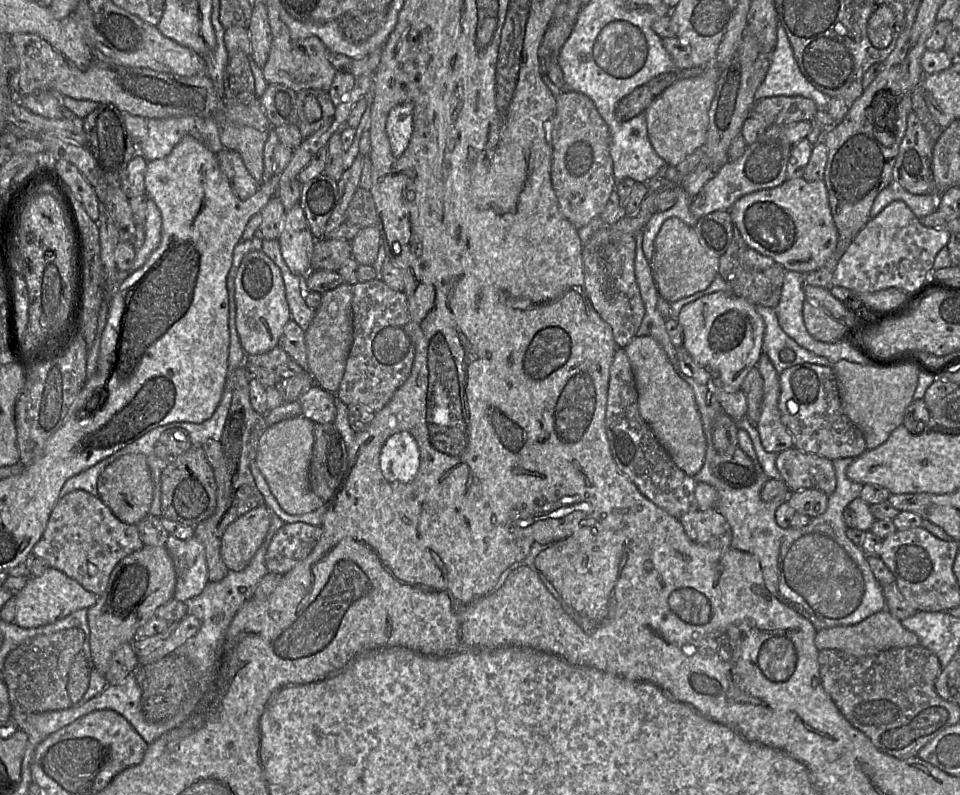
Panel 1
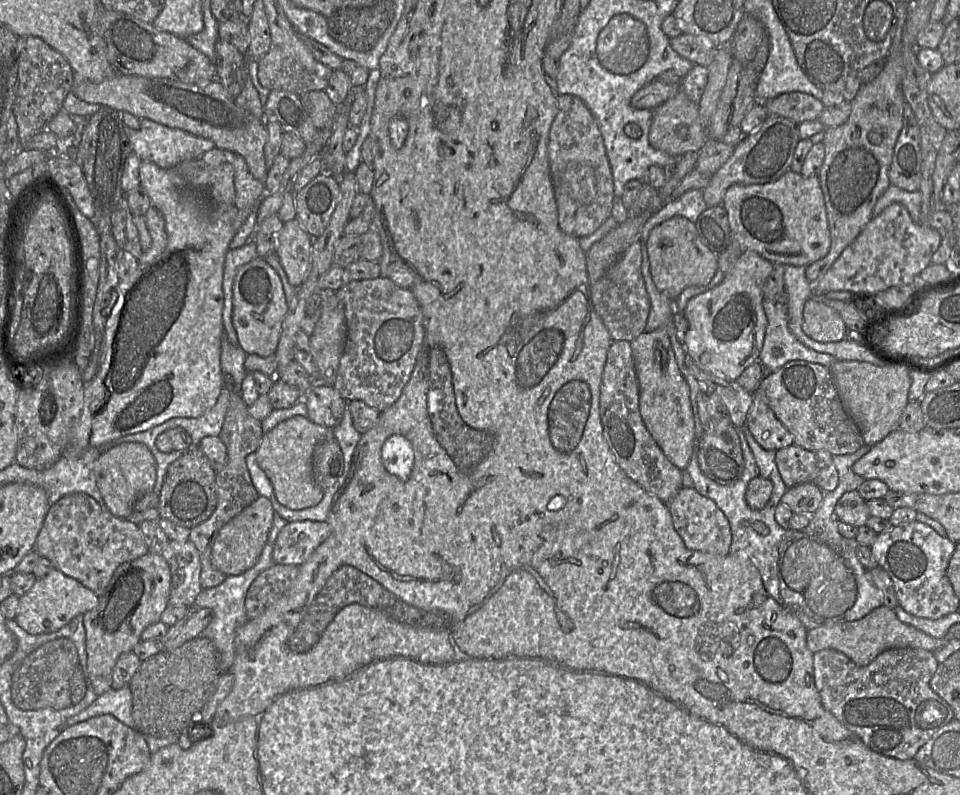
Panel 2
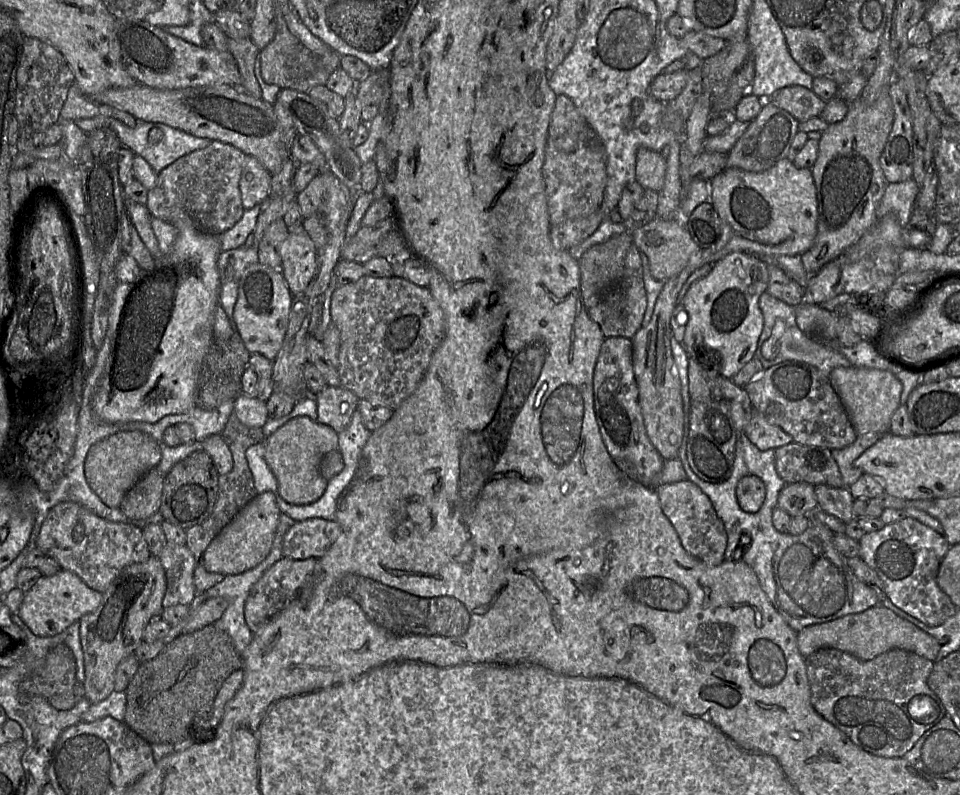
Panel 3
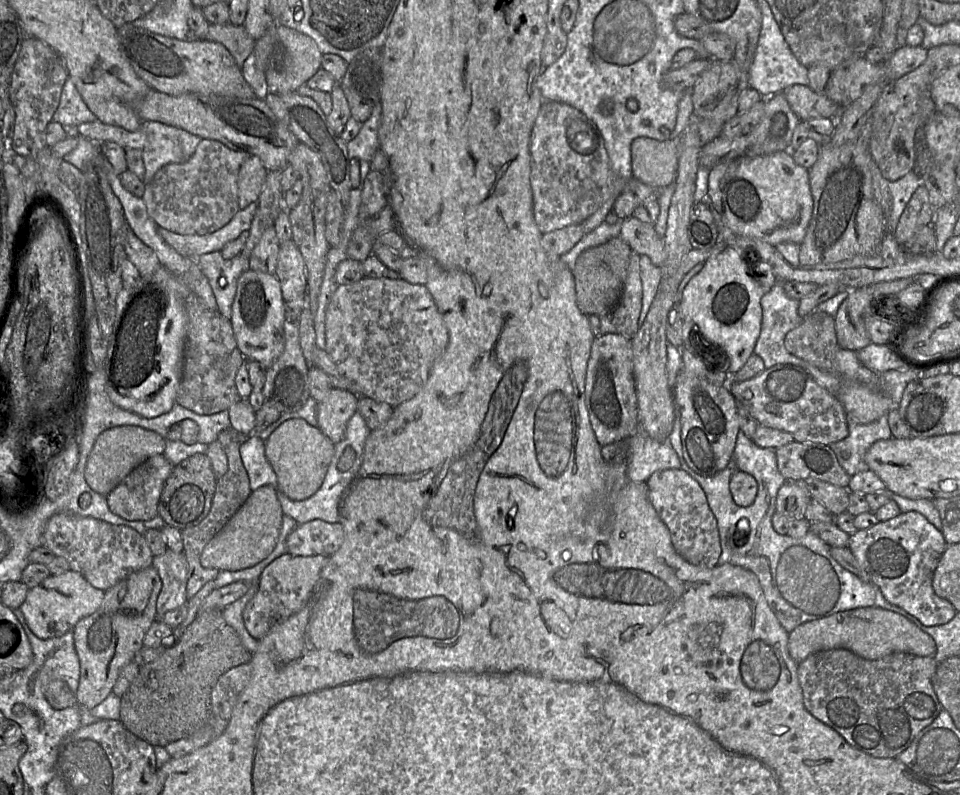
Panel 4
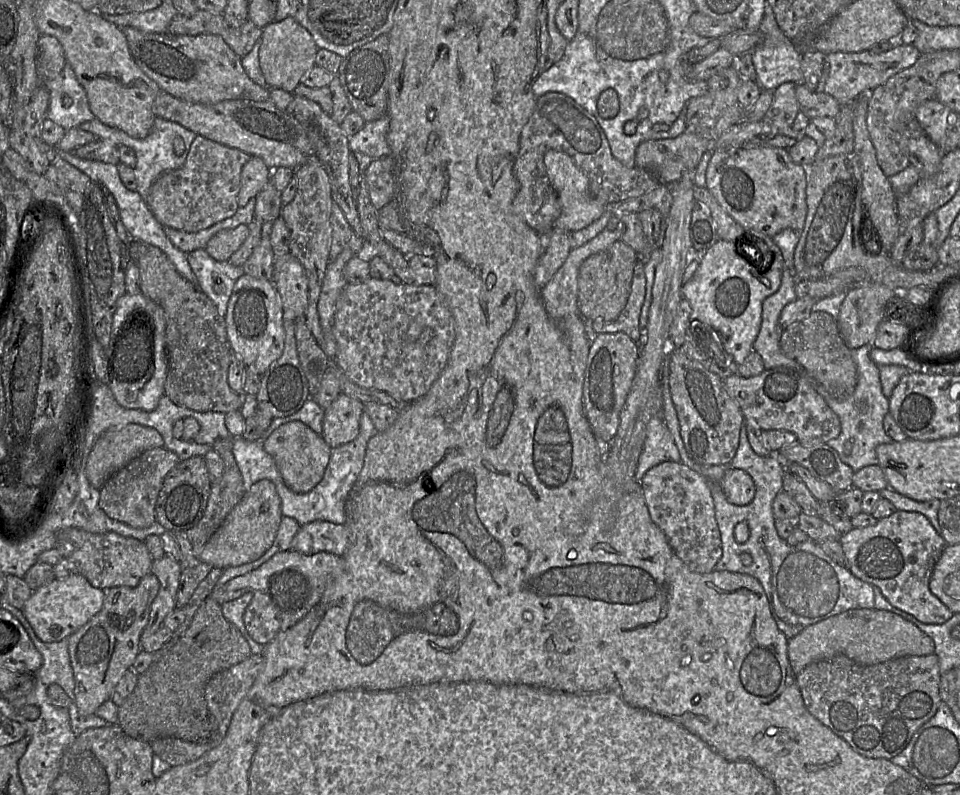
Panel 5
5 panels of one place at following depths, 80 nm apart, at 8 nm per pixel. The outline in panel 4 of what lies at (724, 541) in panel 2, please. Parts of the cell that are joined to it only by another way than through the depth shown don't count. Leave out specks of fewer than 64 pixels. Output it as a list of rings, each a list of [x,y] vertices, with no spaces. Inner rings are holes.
[[[681,468],[656,471],[645,483],[652,506],[669,529],[675,551],[692,565],[716,567],[722,552],[717,520],[700,484]]]

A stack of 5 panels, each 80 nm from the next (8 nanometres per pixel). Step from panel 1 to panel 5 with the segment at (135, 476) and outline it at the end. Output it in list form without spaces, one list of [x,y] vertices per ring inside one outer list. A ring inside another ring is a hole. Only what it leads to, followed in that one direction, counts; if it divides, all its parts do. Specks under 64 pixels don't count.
[[[128,424],[123,428],[112,428],[103,433],[94,444],[85,468],[86,477],[91,486],[100,490],[113,474],[140,454],[164,446],[163,437],[154,428],[139,424]]]

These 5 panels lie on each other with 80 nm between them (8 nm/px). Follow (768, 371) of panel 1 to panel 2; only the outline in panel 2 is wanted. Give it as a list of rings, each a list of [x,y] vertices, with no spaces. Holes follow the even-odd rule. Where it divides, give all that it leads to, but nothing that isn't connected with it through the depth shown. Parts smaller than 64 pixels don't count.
[[[759,387],[753,392],[747,426],[756,442],[764,450],[777,451],[793,444],[793,436],[775,416],[763,390]]]

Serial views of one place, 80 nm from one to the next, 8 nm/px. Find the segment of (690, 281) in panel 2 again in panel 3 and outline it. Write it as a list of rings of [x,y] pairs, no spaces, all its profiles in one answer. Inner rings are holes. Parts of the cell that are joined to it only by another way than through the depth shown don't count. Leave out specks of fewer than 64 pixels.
[[[656,217],[645,224],[634,224],[631,232],[633,245],[647,255],[652,276],[661,282],[678,275],[687,266],[690,257],[701,250],[692,239],[685,223],[677,219]]]

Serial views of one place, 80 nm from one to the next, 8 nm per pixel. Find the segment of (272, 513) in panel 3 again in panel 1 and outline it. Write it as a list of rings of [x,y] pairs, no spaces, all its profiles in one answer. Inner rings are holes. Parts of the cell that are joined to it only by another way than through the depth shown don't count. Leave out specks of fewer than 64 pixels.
[[[266,504],[245,513],[225,530],[220,554],[229,571],[247,567],[263,543],[271,523],[271,512]]]

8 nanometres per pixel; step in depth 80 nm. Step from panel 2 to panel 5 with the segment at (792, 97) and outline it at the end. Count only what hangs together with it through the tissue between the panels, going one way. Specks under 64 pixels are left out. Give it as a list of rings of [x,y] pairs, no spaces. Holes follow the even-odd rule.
[[[797,84],[796,98],[800,111],[810,120],[816,117],[835,118],[841,109],[839,102],[831,95],[811,91],[803,84]]]

